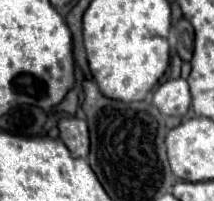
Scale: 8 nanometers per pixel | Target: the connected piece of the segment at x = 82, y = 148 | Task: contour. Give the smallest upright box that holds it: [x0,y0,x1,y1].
[59,116,89,158]

